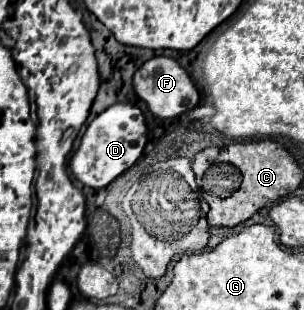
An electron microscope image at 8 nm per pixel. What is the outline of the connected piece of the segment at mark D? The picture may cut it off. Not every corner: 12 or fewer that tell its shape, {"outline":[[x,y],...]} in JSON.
{"outline":[[111,105],[71,157],[75,179],[107,187],[147,145],[137,105]]}

